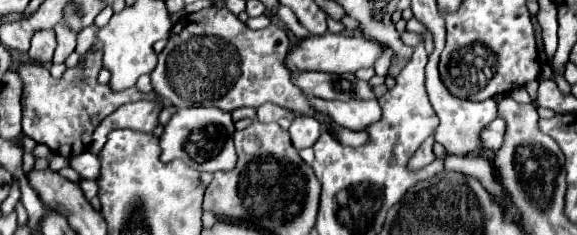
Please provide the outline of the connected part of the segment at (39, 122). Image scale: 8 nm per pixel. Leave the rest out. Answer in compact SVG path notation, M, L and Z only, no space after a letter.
M101 50L89 54L83 64L77 68L69 68L61 78L53 78L49 70L37 62L23 62L19 66L21 80L25 82L25 98L23 100L23 134L31 136L35 142L49 146L53 152L61 156L75 156L89 148L93 130L101 124L103 118L113 114L119 106L137 102L143 94L133 86L123 92L113 92L107 86L97 82L97 74L101 70Z

